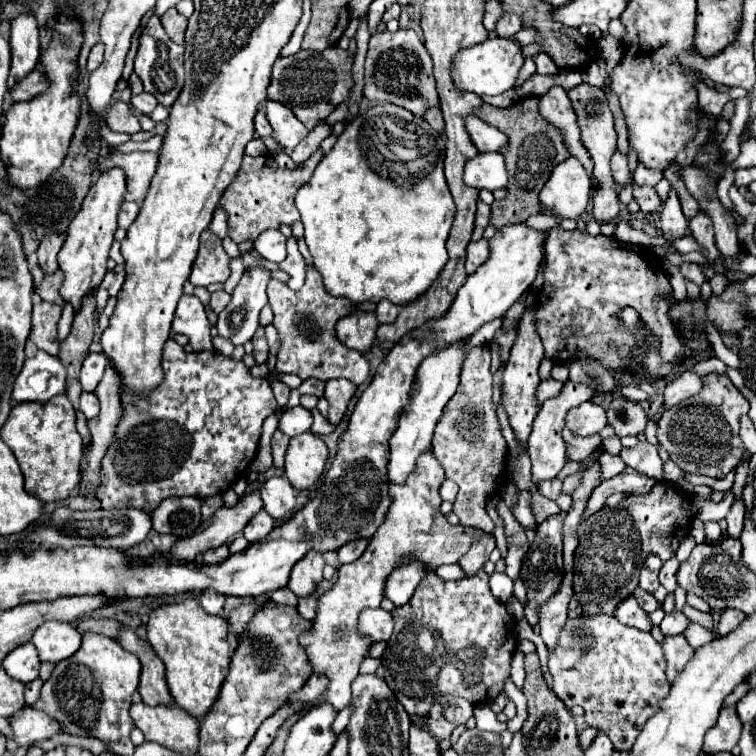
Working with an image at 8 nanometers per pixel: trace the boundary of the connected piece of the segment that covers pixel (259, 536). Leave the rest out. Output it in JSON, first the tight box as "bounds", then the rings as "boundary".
{"bounds":[244,509,274,543],"boundary":[[[260,509],[250,521],[248,525],[244,527],[244,537],[250,541],[250,543],[256,543],[256,541],[262,541],[266,539],[266,535],[274,529],[274,519],[264,511]]]}

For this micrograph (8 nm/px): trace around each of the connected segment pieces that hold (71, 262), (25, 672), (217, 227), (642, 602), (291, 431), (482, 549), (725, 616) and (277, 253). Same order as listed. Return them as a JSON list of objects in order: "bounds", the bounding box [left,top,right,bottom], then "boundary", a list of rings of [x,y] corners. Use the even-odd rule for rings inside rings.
[{"bounds":[58,169,126,313],"boundary":[[[110,169],[98,177],[98,181],[90,187],[80,213],[74,217],[74,221],[68,227],[68,237],[58,253],[58,263],[64,273],[64,281],[60,285],[60,295],[64,303],[70,303],[74,307],[74,313],[82,307],[82,299],[86,293],[94,291],[104,275],[106,275],[106,261],[108,253],[114,241],[114,231],[118,227],[116,217],[118,209],[122,205],[122,193],[126,191],[126,177],[122,175],[120,169]]]},{"bounds":[2,643,40,685],"boundary":[[[24,643],[22,647],[12,649],[6,655],[2,667],[6,669],[10,677],[14,677],[16,681],[22,681],[24,685],[34,681],[40,671],[40,657],[38,657],[36,647],[32,643]]]},{"bounds":[208,209,228,239],"boundary":[[[216,209],[214,219],[212,219],[212,223],[210,223],[208,229],[210,229],[216,237],[220,237],[220,239],[226,237],[226,233],[228,233],[228,219],[226,219],[226,213],[224,213],[222,209]]]},{"bounds":[632,587,660,613],"boundary":[[[636,587],[632,595],[634,595],[634,599],[638,601],[638,605],[640,605],[646,613],[652,613],[652,611],[656,611],[656,609],[660,607],[660,603],[658,603],[648,591],[644,591],[642,587]]]},{"bounds":[278,405,312,437],"boundary":[[[300,405],[284,411],[278,421],[278,429],[288,437],[296,437],[300,433],[306,433],[306,431],[310,431],[310,427],[312,427],[312,415],[308,409],[304,409]]]},{"bounds":[458,533,496,577],"boundary":[[[482,533],[482,537],[472,543],[472,547],[458,561],[468,577],[472,577],[478,569],[484,567],[484,563],[488,561],[488,555],[494,551],[494,547],[496,545],[494,545],[492,533]]]},{"bounds":[716,609,746,635],"boundary":[[[726,609],[726,611],[722,611],[720,621],[718,621],[718,625],[716,625],[716,633],[718,633],[718,635],[726,635],[726,633],[734,631],[734,629],[742,623],[744,617],[746,617],[746,615],[744,615],[740,609]]]},{"bounds":[254,229,286,263],"boundary":[[[266,229],[254,241],[254,249],[268,261],[280,263],[286,257],[286,237],[278,229]]]}]

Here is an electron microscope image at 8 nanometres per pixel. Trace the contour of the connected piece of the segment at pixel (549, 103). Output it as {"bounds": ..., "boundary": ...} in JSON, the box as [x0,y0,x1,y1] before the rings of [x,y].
{"bounds":[540,87,594,177],"boundary":[[[552,87],[546,95],[542,95],[540,97],[540,113],[550,125],[554,125],[562,133],[564,145],[570,151],[570,155],[574,155],[584,165],[588,177],[592,177],[594,163],[590,159],[590,153],[582,145],[580,127],[576,123],[576,113],[572,109],[572,103],[570,103],[566,91],[562,87]]]}

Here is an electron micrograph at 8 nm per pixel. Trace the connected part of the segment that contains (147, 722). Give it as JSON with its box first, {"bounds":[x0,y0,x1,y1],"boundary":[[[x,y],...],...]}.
{"bounds":[130,701,200,753],"boundary":[[[140,701],[130,707],[130,715],[148,741],[156,741],[180,753],[194,753],[198,749],[200,723],[180,705],[162,703],[150,707]]]}

